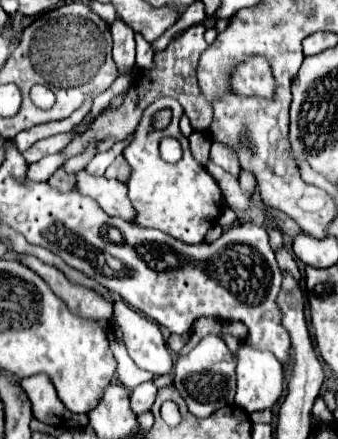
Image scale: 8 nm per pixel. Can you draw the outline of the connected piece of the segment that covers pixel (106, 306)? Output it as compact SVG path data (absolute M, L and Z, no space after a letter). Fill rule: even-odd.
M21 255L19 261L35 271L51 287L51 291L67 303L73 313L87 319L109 319L113 315L113 301L105 301L99 293L69 283L57 267L47 265L31 255Z

